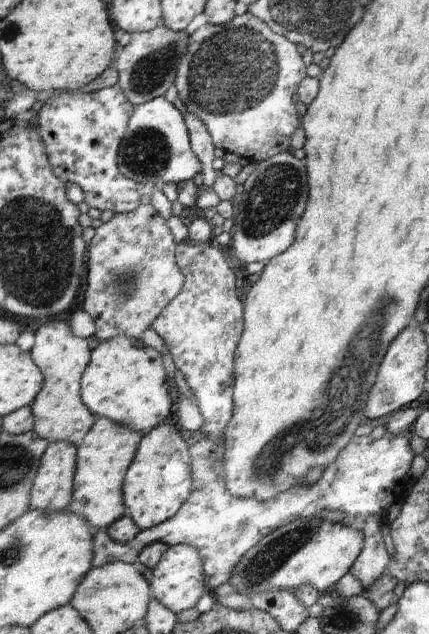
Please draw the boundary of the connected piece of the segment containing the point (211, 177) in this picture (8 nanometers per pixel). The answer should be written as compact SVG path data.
M185 114L186 124L190 130L190 140L194 154L202 162L202 175L204 178L202 188L213 190L221 172L215 170L215 144L213 143L209 130L205 124L198 120L193 114Z

